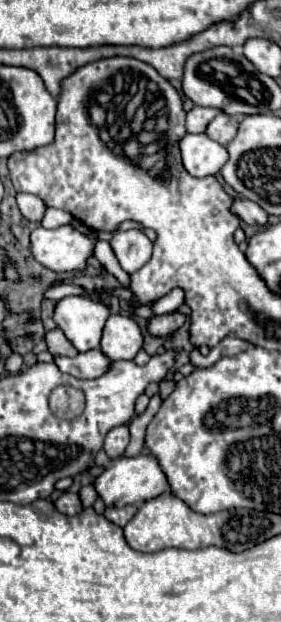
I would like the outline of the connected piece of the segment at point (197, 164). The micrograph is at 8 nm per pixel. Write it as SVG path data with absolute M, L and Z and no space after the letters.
M187 133L181 139L179 147L181 147L183 165L193 177L217 175L229 159L227 149L223 145L219 145L217 141L209 139L207 135Z

